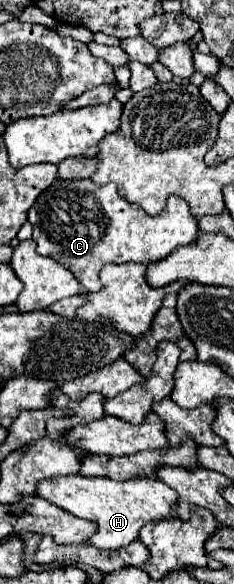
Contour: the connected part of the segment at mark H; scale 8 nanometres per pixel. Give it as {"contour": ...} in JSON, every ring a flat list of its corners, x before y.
{"contour":[[65,475,39,481,37,495,73,513,75,517,83,517,97,523,97,531,89,539,89,543,97,549,127,547,129,543,133,543,133,539,139,539,139,531,145,523,173,517,173,507,177,503,177,493,159,479,151,477,131,477,125,481,113,481,109,477]]}

